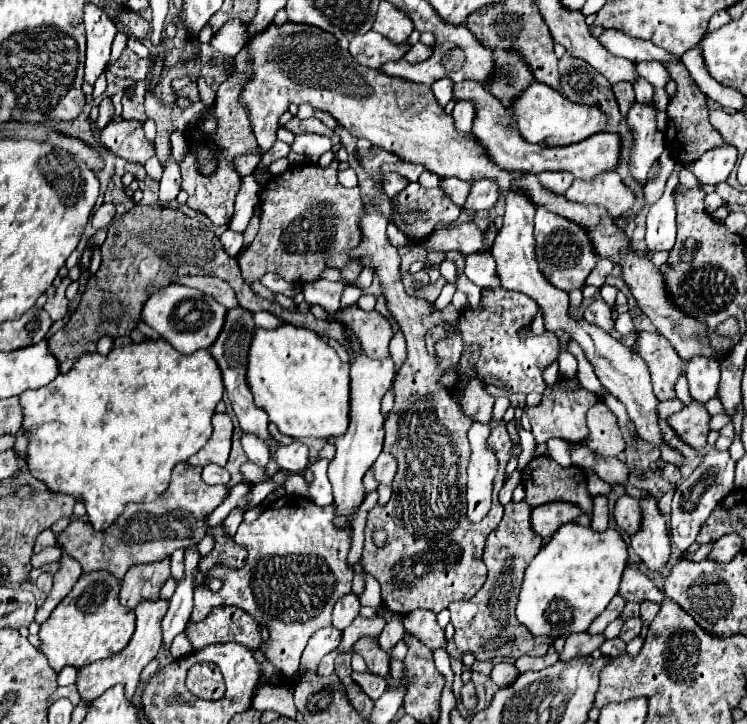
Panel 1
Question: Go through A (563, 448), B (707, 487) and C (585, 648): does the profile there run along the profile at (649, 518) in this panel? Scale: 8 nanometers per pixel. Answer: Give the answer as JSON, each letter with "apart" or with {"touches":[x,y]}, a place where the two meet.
{"A":"apart","B":{"touches":[669,535]},"C":"apart"}

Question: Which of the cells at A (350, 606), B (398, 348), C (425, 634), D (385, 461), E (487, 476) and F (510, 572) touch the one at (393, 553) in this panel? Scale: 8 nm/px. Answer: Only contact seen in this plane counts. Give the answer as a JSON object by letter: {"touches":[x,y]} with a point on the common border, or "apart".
{"A":"apart","B":{"touches":[406,349]},"C":{"touches":[421,608]},"D":{"touches":[397,464]},"E":{"touches":[467,474]},"F":{"touches":[482,562]}}

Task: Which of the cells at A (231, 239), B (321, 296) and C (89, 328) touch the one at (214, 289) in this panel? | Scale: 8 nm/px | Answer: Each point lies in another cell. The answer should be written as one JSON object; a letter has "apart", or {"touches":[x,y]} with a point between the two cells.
{"A":"apart","B":"apart","C":{"touches":[212,276]}}

